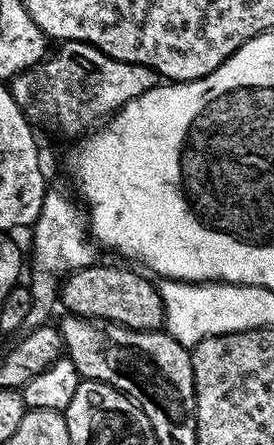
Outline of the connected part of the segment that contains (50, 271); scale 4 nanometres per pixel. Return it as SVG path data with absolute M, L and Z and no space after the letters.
M45 189L42 212L38 212L38 220L30 228L30 234L32 234L32 282L30 281L32 303L30 312L26 312L25 331L45 325L51 319L48 317L52 314L52 305L54 307L57 305L58 291L65 276L71 274L73 270L80 269L81 266L91 266L97 261L97 247L89 234L90 227L85 207L75 197L73 198L64 190Z

